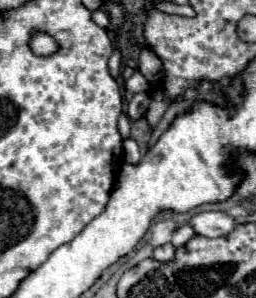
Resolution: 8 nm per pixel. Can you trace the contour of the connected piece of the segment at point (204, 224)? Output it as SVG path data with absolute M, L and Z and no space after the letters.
M200 212L200 214L192 216L190 226L200 236L218 238L218 236L224 236L224 234L232 232L236 224L226 212Z

